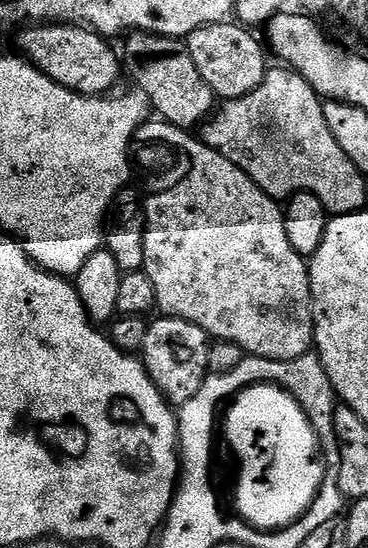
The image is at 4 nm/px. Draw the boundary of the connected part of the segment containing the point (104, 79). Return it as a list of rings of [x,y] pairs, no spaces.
[[[74,23],[31,25],[20,30],[18,35],[18,50],[50,79],[71,91],[103,97],[118,88],[115,86],[119,83],[119,59],[115,56],[114,49],[107,44],[110,42],[90,27]]]

